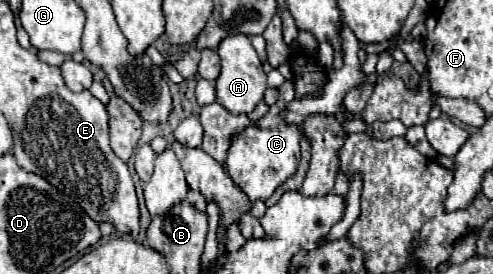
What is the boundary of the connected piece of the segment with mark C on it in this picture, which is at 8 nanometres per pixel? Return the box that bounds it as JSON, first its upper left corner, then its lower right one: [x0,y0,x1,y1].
[224,80,302,202]

